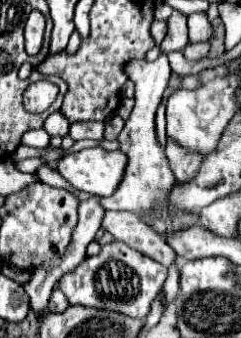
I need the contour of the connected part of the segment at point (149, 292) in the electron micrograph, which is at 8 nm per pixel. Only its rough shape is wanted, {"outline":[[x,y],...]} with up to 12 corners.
{"outline":[[102,246],[58,280],[70,304],[144,320],[166,266]]}

